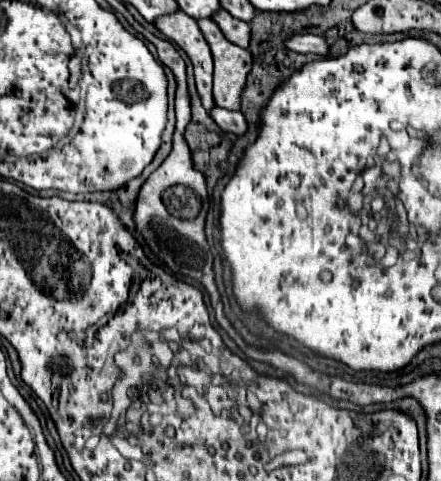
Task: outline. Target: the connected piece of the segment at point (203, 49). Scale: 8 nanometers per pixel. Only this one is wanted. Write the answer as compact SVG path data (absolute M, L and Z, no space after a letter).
M175 11L175 15L163 15L153 23L169 41L177 43L189 55L193 69L195 69L195 85L197 85L201 103L207 111L213 109L215 107L213 95L211 95L213 59L211 59L211 51L203 39L195 19L191 19L183 11Z

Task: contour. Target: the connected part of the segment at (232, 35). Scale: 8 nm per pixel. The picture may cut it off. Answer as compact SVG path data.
M225 9L215 11L215 17L211 17L211 19L219 25L219 29L223 31L223 35L225 35L231 43L235 43L235 45L239 45L239 47L247 47L247 45L249 45L249 31L251 31L251 29L249 29L249 23L231 17Z

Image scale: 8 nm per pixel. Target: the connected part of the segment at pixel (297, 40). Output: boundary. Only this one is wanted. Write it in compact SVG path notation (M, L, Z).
M291 35L289 39L285 39L285 47L289 51L295 51L295 53L319 53L319 55L325 55L329 45L327 45L325 37L317 37L317 35Z

